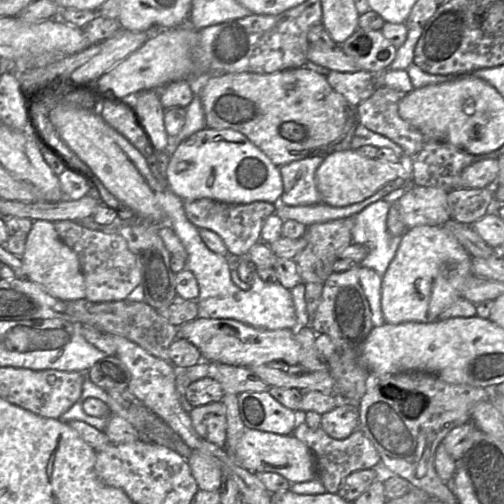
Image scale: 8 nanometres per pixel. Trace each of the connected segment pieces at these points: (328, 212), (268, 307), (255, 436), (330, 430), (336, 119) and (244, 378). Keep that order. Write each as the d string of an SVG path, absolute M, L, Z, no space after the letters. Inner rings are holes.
M367 201L354 203L344 207L333 207L324 203L314 205L288 206L281 202L275 205L275 214L282 221L295 220L309 226L340 218L356 215L367 206Z
M165 188L162 193L161 205L165 214L165 223L158 224L170 226L187 252L185 268L194 274L198 282L199 296L196 303L201 315L215 319L234 319L253 327L268 330L298 327L292 295L288 289L278 281L275 283L264 282L257 275L255 268L250 289L247 291L239 289L231 280L230 271L235 270L245 256L228 253L225 257L211 251L200 238L198 228L186 217L183 200L168 188Z
M246 428L234 453L235 461L244 469L257 472L275 472L291 484L310 481L316 478L315 459L310 448L293 434L278 435Z
M341 402L334 409L321 415L321 428L333 439L350 436L359 426L358 405Z
M310 67L281 70L274 73L228 73L211 75L198 86L205 122L208 128L232 129L244 134L276 166L313 156L327 156L351 149L359 124L357 106L336 92L326 77Z
M211 364L212 377L219 382L224 394L238 395L245 391L262 392L269 389L269 386L249 367Z

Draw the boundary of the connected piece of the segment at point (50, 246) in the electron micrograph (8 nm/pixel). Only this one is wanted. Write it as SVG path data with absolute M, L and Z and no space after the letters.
M34 220L26 236L25 248L20 256L25 278L40 285L53 297L62 301L85 299L85 282L76 253L58 236L54 222Z

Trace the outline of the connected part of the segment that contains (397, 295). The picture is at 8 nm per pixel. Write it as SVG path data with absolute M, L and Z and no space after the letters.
M419 225L407 230L398 250L382 277L381 309L385 323L430 323L448 306L462 297L465 281L472 275L472 256L443 226Z

